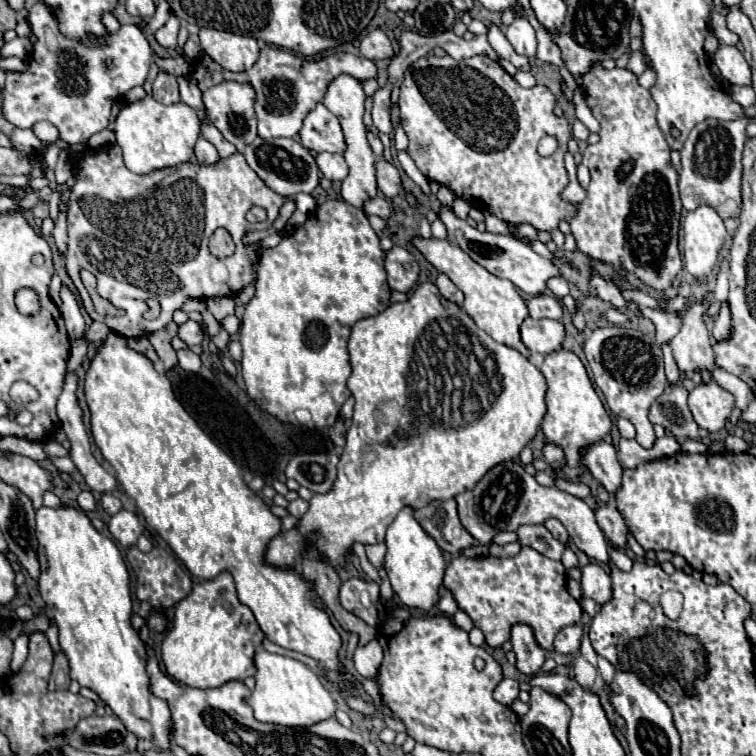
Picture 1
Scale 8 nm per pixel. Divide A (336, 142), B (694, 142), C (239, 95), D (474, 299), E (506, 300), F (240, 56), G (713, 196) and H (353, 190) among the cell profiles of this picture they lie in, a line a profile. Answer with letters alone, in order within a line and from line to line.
A
B G
C
D E
F
H

